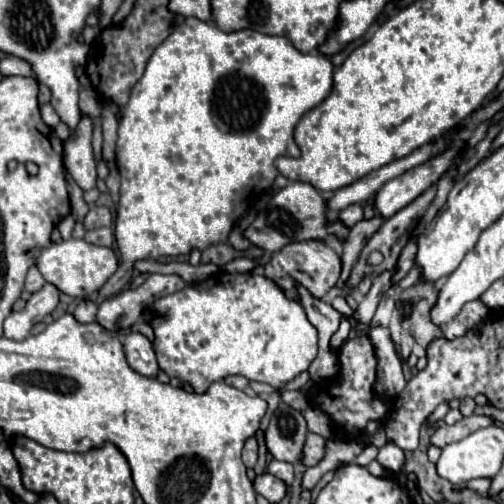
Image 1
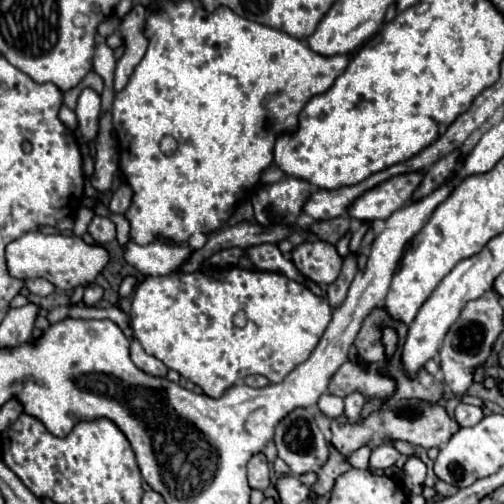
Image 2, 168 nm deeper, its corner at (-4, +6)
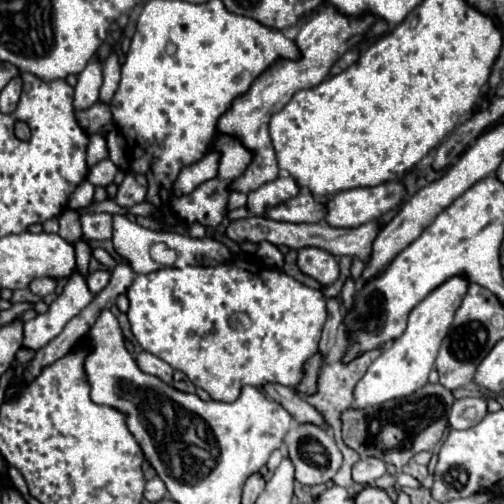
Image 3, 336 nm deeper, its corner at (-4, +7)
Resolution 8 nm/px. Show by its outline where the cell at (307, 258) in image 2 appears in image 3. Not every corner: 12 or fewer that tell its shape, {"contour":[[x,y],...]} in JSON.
{"contour":[[320,248],[298,250],[298,268],[320,284],[338,278],[338,260]]}

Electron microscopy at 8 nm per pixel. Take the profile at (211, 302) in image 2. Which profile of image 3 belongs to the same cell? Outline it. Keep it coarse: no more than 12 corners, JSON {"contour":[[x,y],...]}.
{"contour":[[246,258],[128,288],[142,350],[212,400],[296,388],[326,298]]}

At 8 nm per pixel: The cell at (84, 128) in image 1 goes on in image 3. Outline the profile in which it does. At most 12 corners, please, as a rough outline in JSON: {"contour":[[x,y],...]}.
{"contour":[[94,56],[78,74],[74,108],[86,110],[98,100],[102,62]]}

